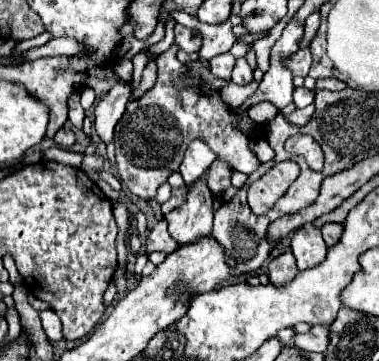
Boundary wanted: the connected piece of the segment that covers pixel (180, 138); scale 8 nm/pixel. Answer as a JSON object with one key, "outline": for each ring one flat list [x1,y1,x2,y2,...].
{"outline":[[174,43,156,59,156,85,140,101,128,103,126,113,114,131,116,167,120,181,130,193,146,201,152,201,158,187,166,183,168,175,178,171,184,151,194,139,200,137,214,151,216,159,228,163,236,171,250,175,260,165,248,147,250,139,236,131,232,113,222,101,220,93,204,93,200,91,200,83,196,83,196,79,188,79,188,69,184,69,184,65,176,59,178,49,180,47]]}

